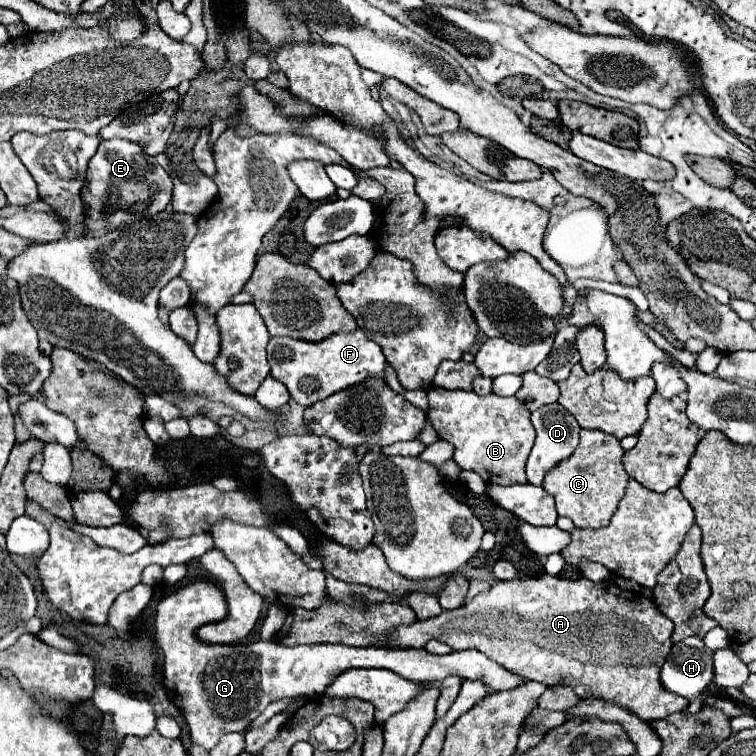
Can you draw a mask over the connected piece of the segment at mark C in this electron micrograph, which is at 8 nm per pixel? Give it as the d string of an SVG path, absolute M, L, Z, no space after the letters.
M581 429L581 443L575 453L553 467L543 483L543 487L555 497L557 513L573 519L575 527L597 529L607 525L617 511L617 505L625 495L629 481L629 475L621 465L623 453L625 451L621 449L617 437L603 431Z

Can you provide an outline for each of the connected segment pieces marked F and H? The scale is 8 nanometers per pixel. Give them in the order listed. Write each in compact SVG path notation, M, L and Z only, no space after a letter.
M355 329L353 333L335 333L319 343L307 343L291 337L271 337L267 357L271 377L281 381L289 389L291 397L305 407L373 377L385 381L385 355L381 353L381 347L367 339L361 329Z
M687 637L673 645L663 669L661 681L665 689L689 699L689 711L699 713L699 695L713 681L713 651L709 651L701 637Z

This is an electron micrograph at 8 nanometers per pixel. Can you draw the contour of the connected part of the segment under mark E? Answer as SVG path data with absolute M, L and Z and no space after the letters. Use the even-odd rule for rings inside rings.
M107 139L101 141L97 153L89 161L87 179L83 187L83 203L87 207L85 225L89 235L99 235L113 231L115 227L129 225L135 215L153 217L161 213L167 203L171 203L173 183L155 157L143 153L143 149L127 139ZM91 207L101 207L97 217L91 215Z

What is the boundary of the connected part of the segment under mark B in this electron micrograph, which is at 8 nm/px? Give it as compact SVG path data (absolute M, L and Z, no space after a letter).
M431 387L427 391L429 395L429 419L439 433L441 439L449 441L455 447L453 459L461 469L471 469L483 477L485 483L491 485L515 485L515 483L527 483L525 477L525 463L529 457L529 451L535 443L535 429L531 425L531 411L515 397L501 397L495 393L489 393L487 397L479 397L475 391L449 391L441 387Z

